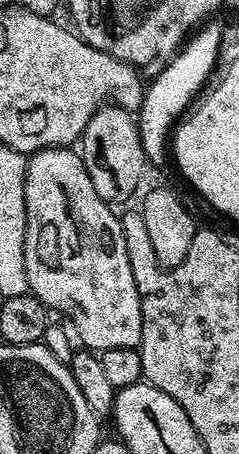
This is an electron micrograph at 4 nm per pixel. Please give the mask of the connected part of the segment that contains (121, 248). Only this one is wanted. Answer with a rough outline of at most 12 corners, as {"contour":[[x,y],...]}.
{"contour":[[80,154],[25,165],[29,290],[94,353],[141,342],[122,220]]}

